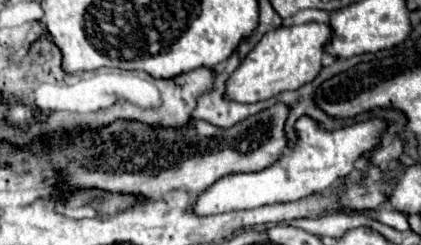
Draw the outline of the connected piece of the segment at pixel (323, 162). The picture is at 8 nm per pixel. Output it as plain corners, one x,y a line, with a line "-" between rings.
302,117
296,123
296,131
300,133
300,141
282,159
278,159
272,167
258,171
258,173
240,173
240,175
226,175
224,179
216,181
208,191
204,191
198,201
194,203
194,211
200,215
224,213
234,209
254,209
272,203
286,203
302,199
310,193
326,191
338,181
340,177
348,177
352,163
364,153
370,151
374,145
380,143
382,129
386,127
380,119
370,119
366,123
356,123
352,127
344,127
340,131
322,131
310,117

